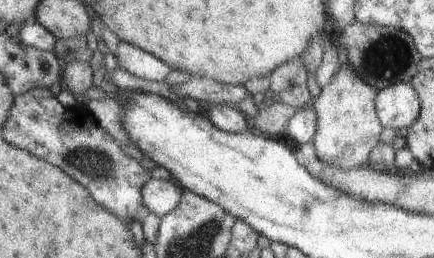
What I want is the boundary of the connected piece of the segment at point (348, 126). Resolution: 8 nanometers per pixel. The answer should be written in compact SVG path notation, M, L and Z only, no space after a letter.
M343 59L337 71L333 73L333 77L320 89L319 95L314 97L309 104L316 116L316 129L311 143L313 143L313 151L317 160L321 161L323 166L331 165L331 167L343 169L343 171L366 165L369 153L377 145L379 133L382 129L374 109L375 95L377 95L378 90L361 81Z

